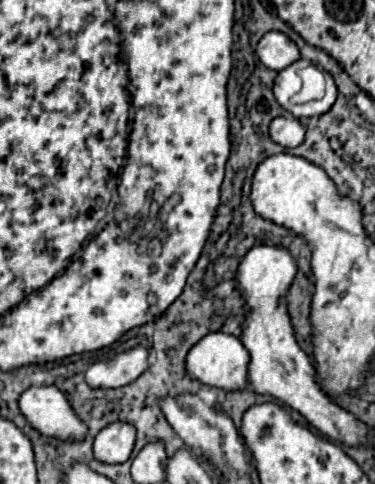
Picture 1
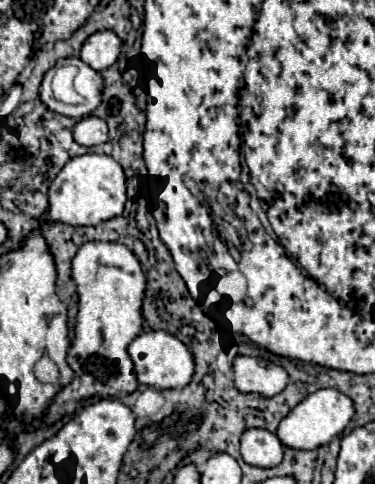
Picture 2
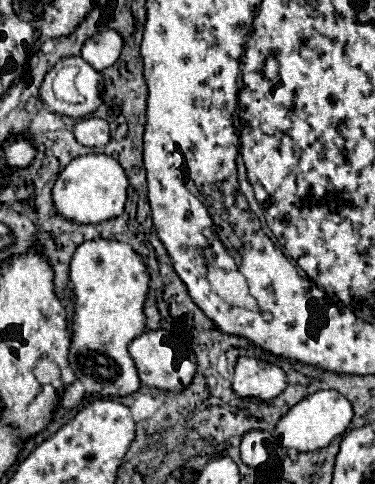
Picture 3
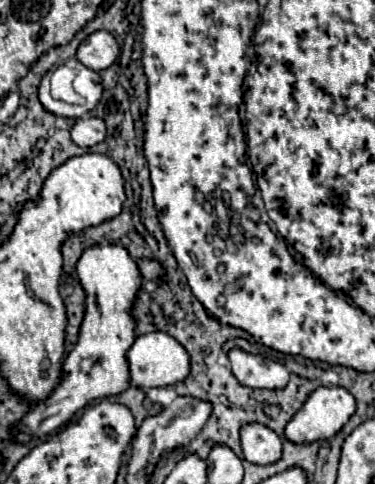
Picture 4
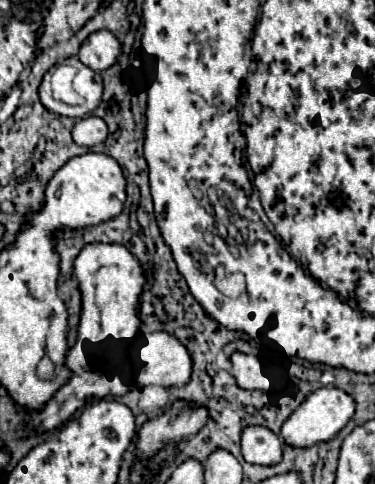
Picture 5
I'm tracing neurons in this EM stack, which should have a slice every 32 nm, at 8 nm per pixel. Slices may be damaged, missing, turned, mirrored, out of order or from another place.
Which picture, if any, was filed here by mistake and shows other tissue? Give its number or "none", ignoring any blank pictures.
none

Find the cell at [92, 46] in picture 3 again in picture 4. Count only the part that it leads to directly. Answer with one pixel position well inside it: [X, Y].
[100, 51]

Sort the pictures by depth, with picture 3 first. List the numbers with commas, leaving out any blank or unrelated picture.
3, 2, 5, 4, 1

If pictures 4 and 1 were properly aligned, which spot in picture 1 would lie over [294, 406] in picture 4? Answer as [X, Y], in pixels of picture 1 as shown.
[80, 406]

